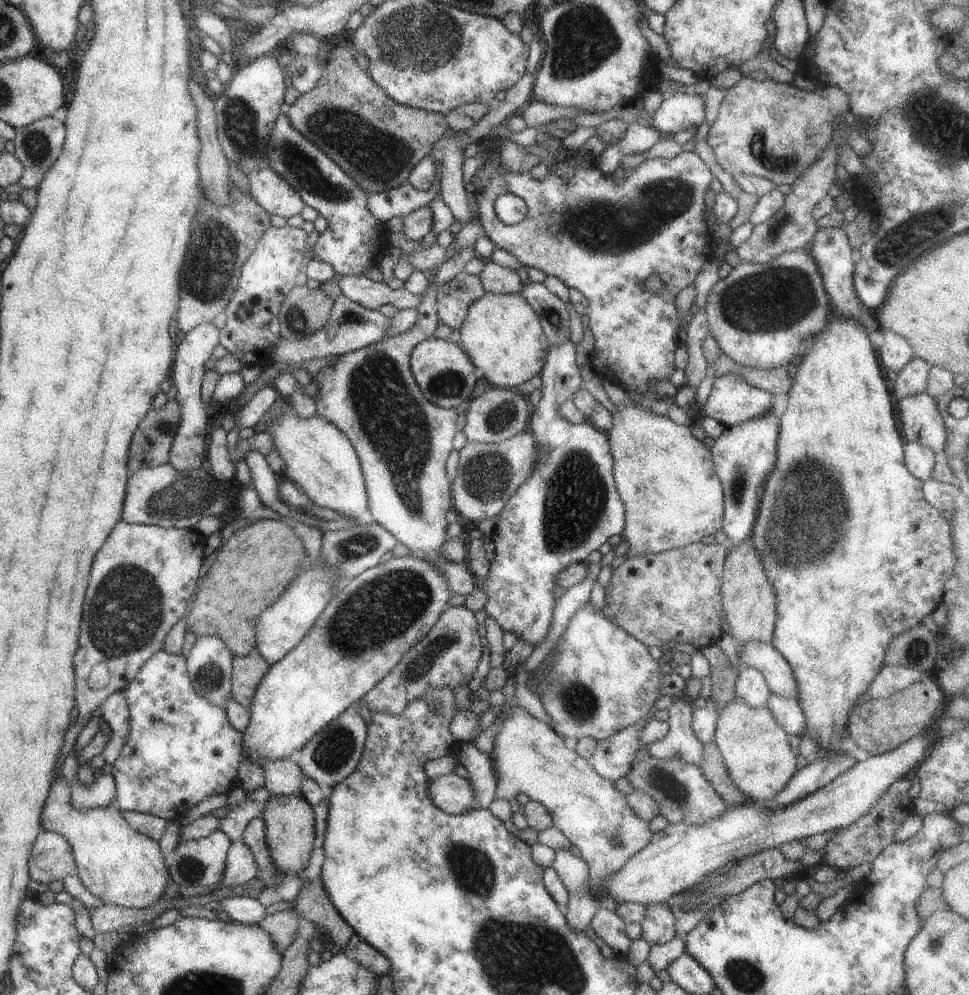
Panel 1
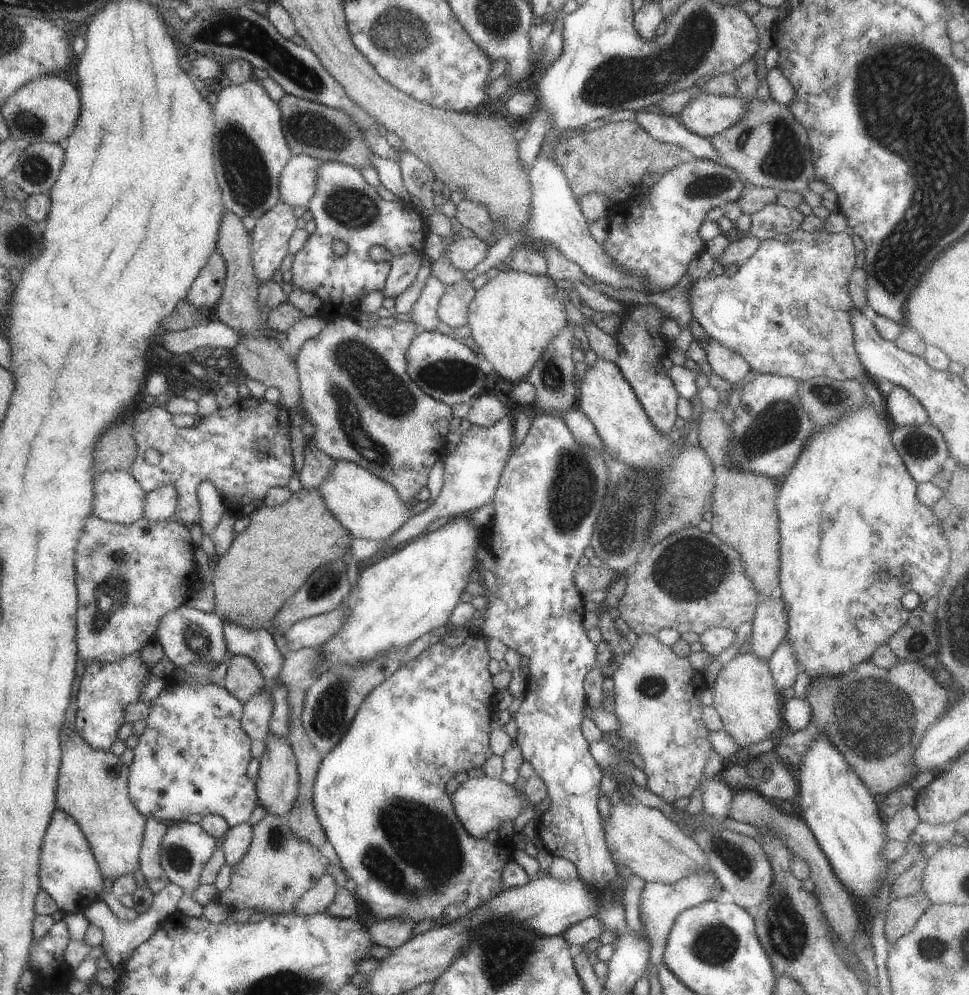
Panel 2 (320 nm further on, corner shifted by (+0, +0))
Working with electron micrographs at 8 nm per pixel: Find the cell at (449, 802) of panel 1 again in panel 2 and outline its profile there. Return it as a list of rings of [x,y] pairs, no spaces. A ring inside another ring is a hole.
[[[481,776],[480,778],[467,778],[450,796],[450,801],[461,826],[469,836],[476,839],[485,838],[489,830],[497,830],[499,824],[505,820],[514,820],[521,809],[529,802],[523,793],[515,790],[513,785],[504,783],[499,779]]]

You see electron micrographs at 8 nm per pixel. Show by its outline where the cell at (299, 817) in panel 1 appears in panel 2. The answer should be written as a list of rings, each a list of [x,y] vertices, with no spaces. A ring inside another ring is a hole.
[[[267,733],[264,738],[265,746],[258,758],[260,765],[255,780],[257,803],[266,814],[276,814],[285,817],[294,803],[297,788],[296,758],[291,750],[289,741],[282,736]]]

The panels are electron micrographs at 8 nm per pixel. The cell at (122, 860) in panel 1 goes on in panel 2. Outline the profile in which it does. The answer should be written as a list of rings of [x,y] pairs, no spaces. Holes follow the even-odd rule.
[[[67,725],[61,728],[59,736],[61,736],[61,762],[59,763],[55,785],[57,810],[69,815],[81,829],[103,878],[111,878],[114,881],[122,874],[133,874],[133,868],[138,863],[144,824],[148,818],[139,814],[129,800],[126,785],[128,767],[119,762],[119,756],[113,755],[108,750],[89,747],[74,729]]]

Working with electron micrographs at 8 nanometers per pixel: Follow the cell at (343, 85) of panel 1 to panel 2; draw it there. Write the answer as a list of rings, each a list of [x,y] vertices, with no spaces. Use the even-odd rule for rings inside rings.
[[[285,95],[276,102],[280,112],[283,138],[292,155],[312,156],[322,161],[337,161],[359,169],[370,165],[370,148],[361,129],[343,111],[320,105],[313,101]]]

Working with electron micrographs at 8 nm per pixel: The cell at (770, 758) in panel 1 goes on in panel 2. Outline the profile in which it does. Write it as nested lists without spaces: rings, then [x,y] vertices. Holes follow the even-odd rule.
[[[751,651],[737,653],[718,670],[710,689],[711,706],[720,718],[720,729],[733,738],[739,751],[773,736],[783,727],[782,700],[774,687],[767,659],[755,656]]]

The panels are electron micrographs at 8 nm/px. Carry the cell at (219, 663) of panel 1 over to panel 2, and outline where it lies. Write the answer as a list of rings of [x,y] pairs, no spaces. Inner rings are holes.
[[[187,603],[166,612],[156,624],[154,638],[161,645],[164,660],[181,668],[192,662],[217,664],[226,655],[230,656],[223,640],[222,617],[213,611],[204,613],[191,608]]]

